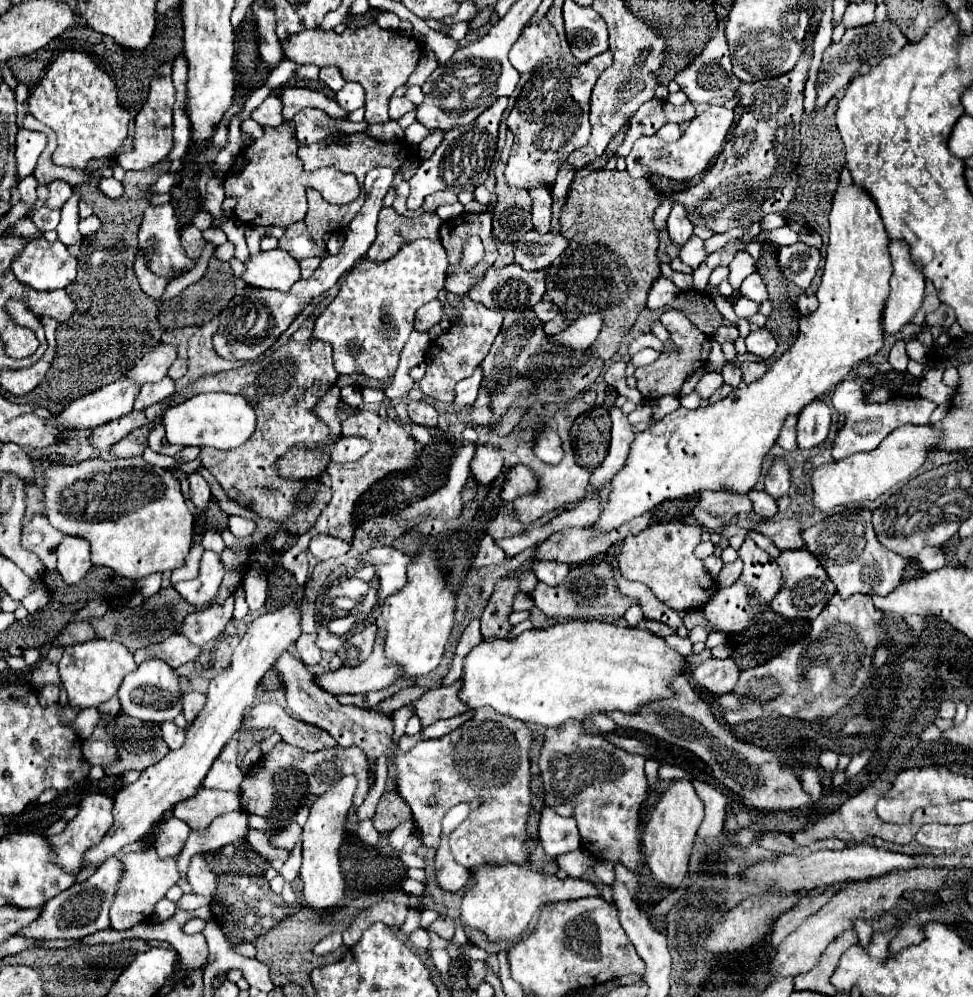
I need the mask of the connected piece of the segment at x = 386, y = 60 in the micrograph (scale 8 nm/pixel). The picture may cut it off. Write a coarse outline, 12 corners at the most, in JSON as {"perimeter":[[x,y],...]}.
{"perimeter":[[376,23],[344,33],[308,29],[286,57],[334,65],[366,91],[366,123],[388,121],[388,99],[422,47]]}

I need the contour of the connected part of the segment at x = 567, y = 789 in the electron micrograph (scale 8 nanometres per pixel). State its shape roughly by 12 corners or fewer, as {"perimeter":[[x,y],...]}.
{"perimeter":[[582,723],[544,731],[546,807],[642,869],[644,759]]}

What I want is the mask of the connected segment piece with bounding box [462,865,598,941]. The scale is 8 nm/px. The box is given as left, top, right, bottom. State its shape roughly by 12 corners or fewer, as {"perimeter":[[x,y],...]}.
{"perimeter":[[482,865],[462,919],[490,941],[522,935],[536,907],[598,895],[574,877]]}

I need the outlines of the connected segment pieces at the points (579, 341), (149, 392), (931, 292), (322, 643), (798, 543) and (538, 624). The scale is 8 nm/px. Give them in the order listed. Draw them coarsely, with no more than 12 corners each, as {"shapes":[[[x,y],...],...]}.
{"shapes":[[[584,315],[546,339],[588,349],[598,337],[600,315]],[[170,377],[144,385],[134,409],[150,407],[176,393]],[[926,281],[926,295],[920,311],[912,317],[914,325],[922,325],[922,317],[936,311],[940,299],[932,281]],[[318,625],[316,645],[322,651],[336,653],[344,637],[330,633],[324,625]],[[794,517],[760,521],[756,531],[780,551],[804,547],[802,525]],[[538,608],[530,611],[534,629],[542,629],[555,621]]]}

